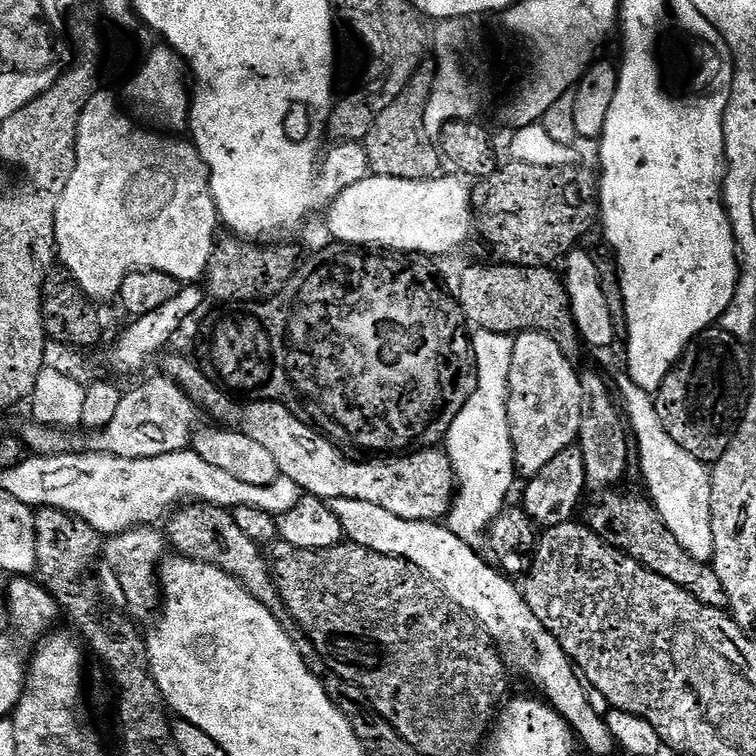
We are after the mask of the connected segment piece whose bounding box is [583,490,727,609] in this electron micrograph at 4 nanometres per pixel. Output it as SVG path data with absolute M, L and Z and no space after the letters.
M600 490L593 495L596 497L589 502L588 509L584 512L585 518L583 517L587 527L610 546L625 552L654 574L666 578L666 582L674 582L674 586L687 590L707 608L723 609L727 600L722 590L722 582L718 582L718 576L711 563L695 560L682 550L682 546L678 546L678 540L674 538L674 534L670 534L670 530L666 530L651 500L643 495L623 496L622 493L615 492Z

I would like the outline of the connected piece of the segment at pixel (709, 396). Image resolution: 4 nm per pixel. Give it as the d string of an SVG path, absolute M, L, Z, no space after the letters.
M724 330L721 336L705 335L685 348L676 365L666 374L660 388L654 393L656 410L666 434L682 446L696 460L702 461L705 466L716 463L717 458L724 453L728 444L728 437L732 435L741 407L746 399L746 371L744 363L748 356L735 344L733 333Z

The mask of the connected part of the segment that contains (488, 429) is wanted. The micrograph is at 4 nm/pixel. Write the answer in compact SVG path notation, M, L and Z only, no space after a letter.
M473 331L470 356L474 361L474 387L458 415L450 422L442 444L452 464L458 491L446 517L447 527L458 538L475 541L480 531L504 511L508 491L518 480L512 439L508 430L508 371L512 357L513 337L508 334Z

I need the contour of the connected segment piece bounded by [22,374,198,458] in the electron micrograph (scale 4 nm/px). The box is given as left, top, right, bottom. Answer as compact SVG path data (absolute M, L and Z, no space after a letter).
M163 374L152 376L141 382L137 388L125 391L118 402L118 410L114 410L114 418L99 430L65 430L63 428L47 428L44 424L29 423L29 428L22 435L23 443L29 453L37 456L61 456L67 452L105 452L111 456L122 458L158 458L158 454L174 454L185 451L191 445L194 429L197 427L198 409L192 399L177 386L174 381Z

